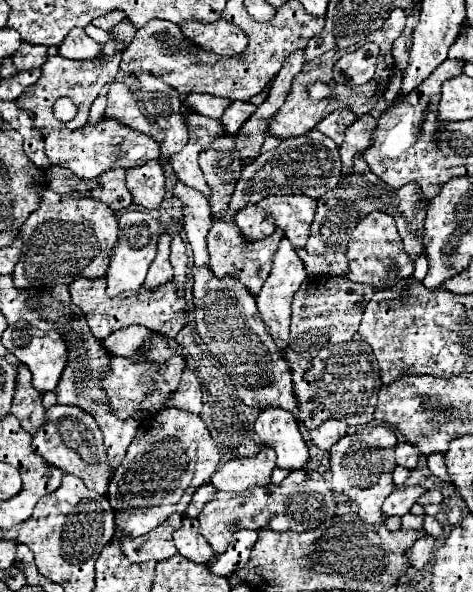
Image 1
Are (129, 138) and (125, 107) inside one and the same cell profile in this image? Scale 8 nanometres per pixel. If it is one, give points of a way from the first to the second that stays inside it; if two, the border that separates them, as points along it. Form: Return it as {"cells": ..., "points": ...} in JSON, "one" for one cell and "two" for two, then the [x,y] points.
{"cells":"two","points":[[104,119],[117,120],[119,124],[141,131],[143,134],[150,136],[151,138],[153,138],[153,140],[156,140],[158,143],[160,143]]}

